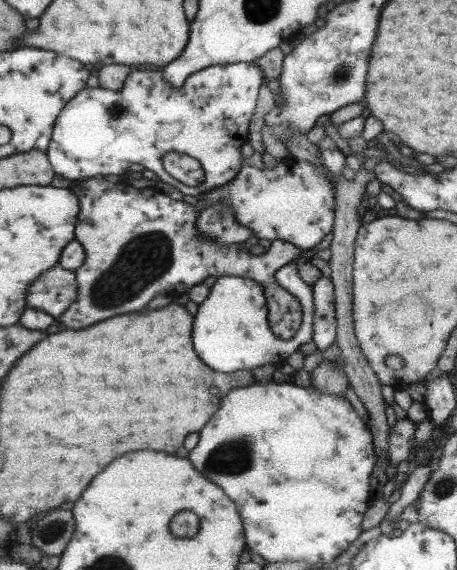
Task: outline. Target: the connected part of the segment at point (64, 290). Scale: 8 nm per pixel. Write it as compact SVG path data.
M58 264L33 280L27 290L26 306L57 317L74 302L77 288L74 271Z

